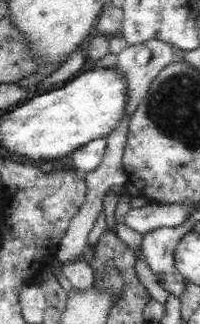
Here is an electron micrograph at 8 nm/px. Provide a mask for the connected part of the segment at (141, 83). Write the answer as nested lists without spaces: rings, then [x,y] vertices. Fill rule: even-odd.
[[[148,39],[144,41],[142,45],[132,45],[132,47],[126,47],[120,55],[118,55],[118,65],[116,65],[116,73],[124,75],[124,83],[126,83],[126,91],[128,91],[128,103],[126,103],[126,115],[124,119],[118,123],[116,129],[112,129],[108,135],[106,135],[106,141],[108,141],[108,149],[106,149],[106,155],[102,159],[102,163],[96,167],[96,171],[92,173],[84,173],[84,181],[86,181],[86,199],[84,203],[80,205],[80,209],[76,211],[76,215],[72,217],[70,225],[68,225],[68,231],[64,235],[64,239],[60,241],[60,247],[58,247],[58,259],[62,261],[62,265],[68,265],[68,263],[74,263],[78,261],[78,257],[84,253],[84,249],[88,247],[88,235],[98,219],[98,215],[102,213],[102,201],[106,197],[106,191],[110,189],[118,189],[118,187],[126,187],[128,185],[128,175],[126,175],[126,169],[124,169],[124,147],[126,147],[126,139],[128,139],[128,125],[130,125],[130,117],[134,115],[134,111],[142,105],[142,99],[148,95],[148,89],[150,85],[154,83],[154,79],[168,67],[176,61],[176,55],[172,51],[172,45],[164,43],[164,41],[158,41],[158,39]],[[140,49],[150,49],[150,61],[146,65],[138,65],[136,57],[138,57],[138,51]]]

